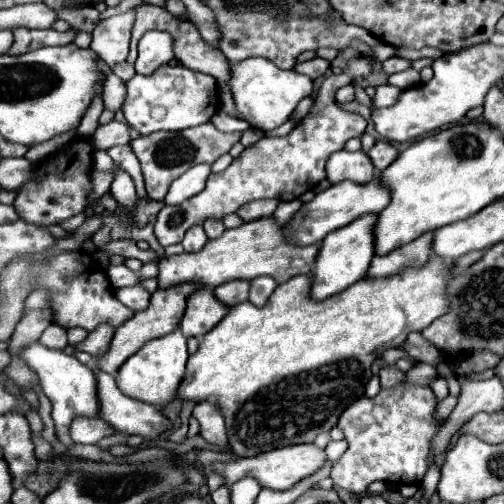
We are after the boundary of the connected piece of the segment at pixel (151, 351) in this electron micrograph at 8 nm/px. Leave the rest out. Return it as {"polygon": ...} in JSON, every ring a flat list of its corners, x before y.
{"polygon":[[172,332,168,336,150,340,148,344,144,344,134,356,130,356,130,360,126,360,118,374,116,374,116,382,118,388,136,400,154,404,154,406,166,406,170,402,176,400,178,396,178,386,184,380,186,374,186,360,188,360,188,350,186,350,186,338,182,336,182,332]]}

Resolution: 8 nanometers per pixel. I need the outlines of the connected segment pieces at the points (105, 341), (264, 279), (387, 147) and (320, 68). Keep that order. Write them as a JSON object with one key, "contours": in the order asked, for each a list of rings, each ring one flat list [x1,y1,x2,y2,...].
{"contours":[[[104,324,104,326,96,328,94,332,90,332,84,342,76,344,76,350,88,352,88,354,92,354,94,358,98,358,98,356,102,356,102,354,108,350,110,340,112,340,114,333,115,328,110,328,110,324]],[[260,276,260,280,252,280,250,302,252,302,254,306,264,306,276,286,278,286,276,280,272,280,270,276]],[[378,140,378,142,368,150,368,156,370,156,374,168,376,168,378,172,382,172,384,168,388,168,388,166,396,160,398,150,396,150,390,142,386,142,386,140]],[[314,58,314,60,306,60,306,62,298,62,298,64,294,66,296,72,306,74,306,76,310,76,312,80,324,76,328,68,330,68,330,62,324,60,324,58]]]}

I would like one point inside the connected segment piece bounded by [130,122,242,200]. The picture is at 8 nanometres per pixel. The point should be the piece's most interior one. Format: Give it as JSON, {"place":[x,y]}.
{"place":[164,156]}

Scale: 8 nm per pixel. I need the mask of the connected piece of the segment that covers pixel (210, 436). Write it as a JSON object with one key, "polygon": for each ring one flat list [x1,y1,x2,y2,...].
{"polygon":[[204,400,194,406,192,416,200,422,200,436,210,444,224,446,226,440,226,424,220,408,214,404,214,400]]}

